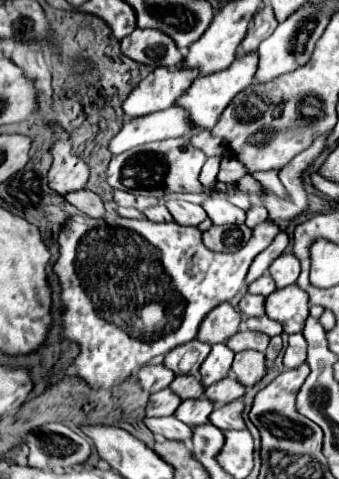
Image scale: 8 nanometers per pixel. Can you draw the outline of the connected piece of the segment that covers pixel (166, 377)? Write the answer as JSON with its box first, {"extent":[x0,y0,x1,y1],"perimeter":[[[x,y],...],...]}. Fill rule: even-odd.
{"extent":[136,365,176,393],"perimeter":[[[144,365],[136,373],[136,377],[138,377],[142,389],[146,389],[148,393],[156,393],[156,391],[166,389],[176,375],[164,365]]]}

